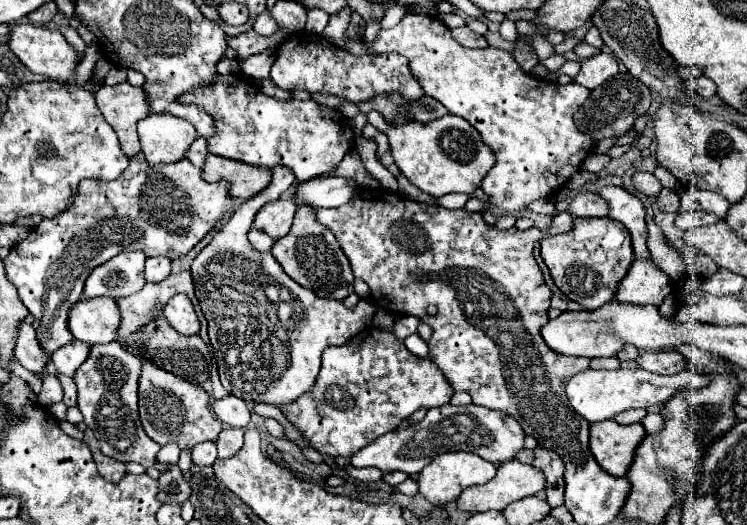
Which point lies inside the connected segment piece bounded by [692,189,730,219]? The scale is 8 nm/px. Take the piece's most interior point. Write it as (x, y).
(709, 201)

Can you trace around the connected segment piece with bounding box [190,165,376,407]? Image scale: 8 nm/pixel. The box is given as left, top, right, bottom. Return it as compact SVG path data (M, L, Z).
M278 165L272 171L272 183L268 185L268 189L240 205L234 211L232 219L198 253L190 267L196 285L196 297L200 301L204 317L208 319L208 335L214 347L214 357L218 361L220 381L234 397L244 399L248 405L268 403L274 407L282 407L308 393L308 389L312 389L312 383L316 383L322 351L326 347L344 345L350 337L354 337L370 325L376 311L376 307L368 299L360 299L360 303L354 309L346 309L342 301L322 299L314 295L312 291L292 281L284 273L280 263L272 257L272 253L258 253L248 243L246 233L252 229L254 217L260 211L260 207L270 201L276 201L294 181L296 177L292 177L292 171Z

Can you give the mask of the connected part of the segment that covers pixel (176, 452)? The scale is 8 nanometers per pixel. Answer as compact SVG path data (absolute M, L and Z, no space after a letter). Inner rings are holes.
M166 443L160 451L158 451L158 459L160 463L176 463L180 457L180 447L176 443Z

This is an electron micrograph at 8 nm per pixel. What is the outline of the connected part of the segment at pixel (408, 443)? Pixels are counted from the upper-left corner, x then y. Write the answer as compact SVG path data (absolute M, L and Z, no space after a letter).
M472 403L464 407L442 405L430 409L418 425L410 429L396 429L392 433L386 433L378 437L374 443L356 451L350 457L350 465L378 467L380 471L404 471L408 475L416 475L426 465L430 465L434 457L448 451L468 451L498 465L514 459L516 453L520 453L520 449L524 447L524 437L526 435L522 427L516 425L516 421L502 411L476 407Z

